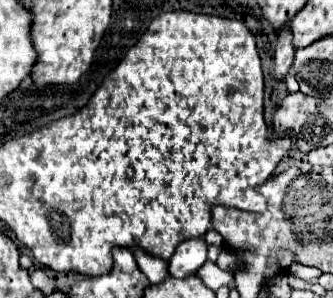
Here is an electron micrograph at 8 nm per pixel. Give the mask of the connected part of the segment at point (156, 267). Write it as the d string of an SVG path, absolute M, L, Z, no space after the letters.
M133 248L133 256L137 258L139 270L151 280L151 282L159 282L163 276L167 276L167 262L147 254L143 248Z

